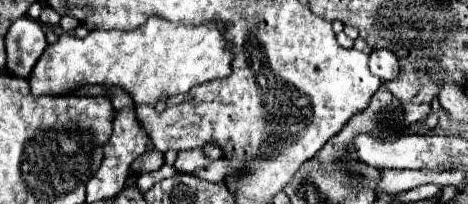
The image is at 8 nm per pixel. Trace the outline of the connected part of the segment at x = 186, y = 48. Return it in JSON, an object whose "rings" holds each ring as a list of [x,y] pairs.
{"rings":[[[150,17],[142,27],[134,31],[90,31],[88,37],[80,39],[70,33],[62,33],[56,43],[48,45],[34,71],[30,73],[30,93],[34,95],[68,95],[82,85],[110,85],[124,89],[134,105],[156,107],[160,99],[188,93],[194,85],[202,85],[214,79],[226,79],[230,69],[230,43],[224,39],[220,27],[216,25],[182,25],[170,23],[166,19]]]}

